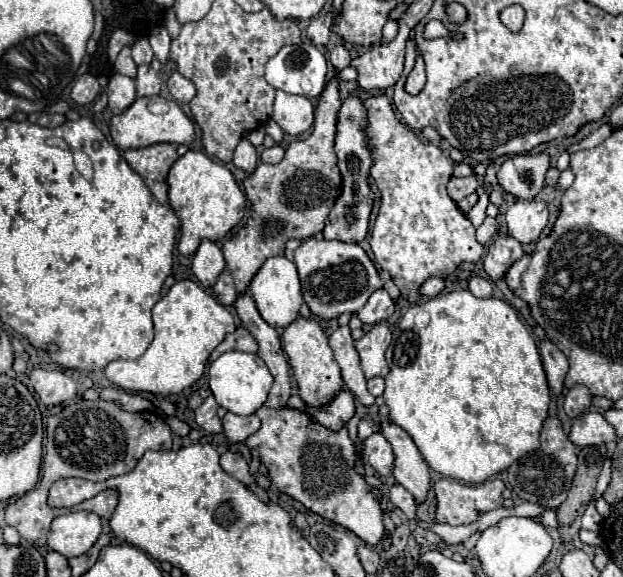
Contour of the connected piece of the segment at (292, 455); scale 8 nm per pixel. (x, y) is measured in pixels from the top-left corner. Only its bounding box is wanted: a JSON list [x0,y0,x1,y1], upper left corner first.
[246,406,386,546]

